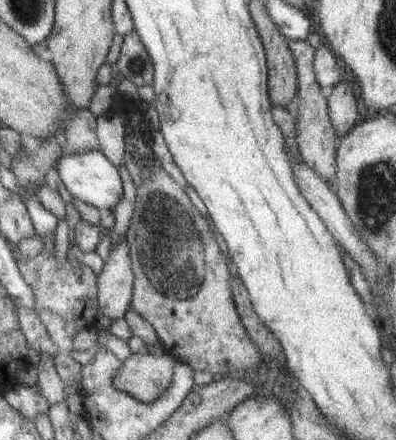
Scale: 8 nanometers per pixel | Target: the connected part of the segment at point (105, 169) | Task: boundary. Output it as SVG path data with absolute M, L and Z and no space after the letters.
M99 149L79 154L63 154L56 161L53 176L54 179L63 183L71 196L87 205L100 208L102 212L107 212L115 207L121 201L124 193L118 169Z

